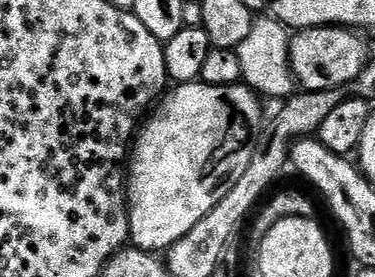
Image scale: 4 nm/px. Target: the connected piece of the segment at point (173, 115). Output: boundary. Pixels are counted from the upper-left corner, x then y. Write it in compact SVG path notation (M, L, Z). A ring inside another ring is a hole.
M201 81L197 83L179 83L161 96L160 102L149 112L148 118L141 124L140 130L132 143L132 154L128 159L129 242L133 246L140 251L149 251L151 253L165 252L176 241L180 241L180 237L187 235L196 225L196 221L208 217L208 213L212 213L212 209L216 209L216 205L220 205L220 201L224 201L224 197L228 197L228 193L232 193L233 187L236 186L236 181L240 181L240 177L244 177L245 171L248 170L248 165L252 165L254 150L258 147L260 132L264 127L264 123L262 124L261 102L263 103L263 100L245 85L217 87Z

